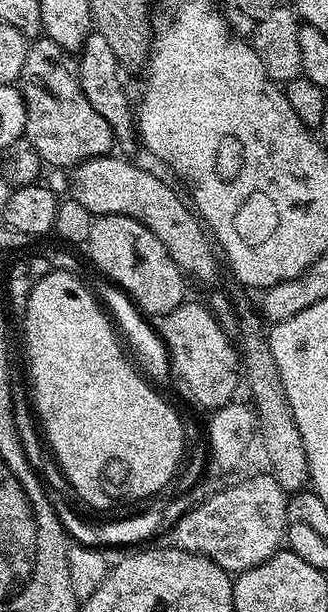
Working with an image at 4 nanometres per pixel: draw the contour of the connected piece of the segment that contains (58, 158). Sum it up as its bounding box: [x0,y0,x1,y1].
[19,36,115,167]

